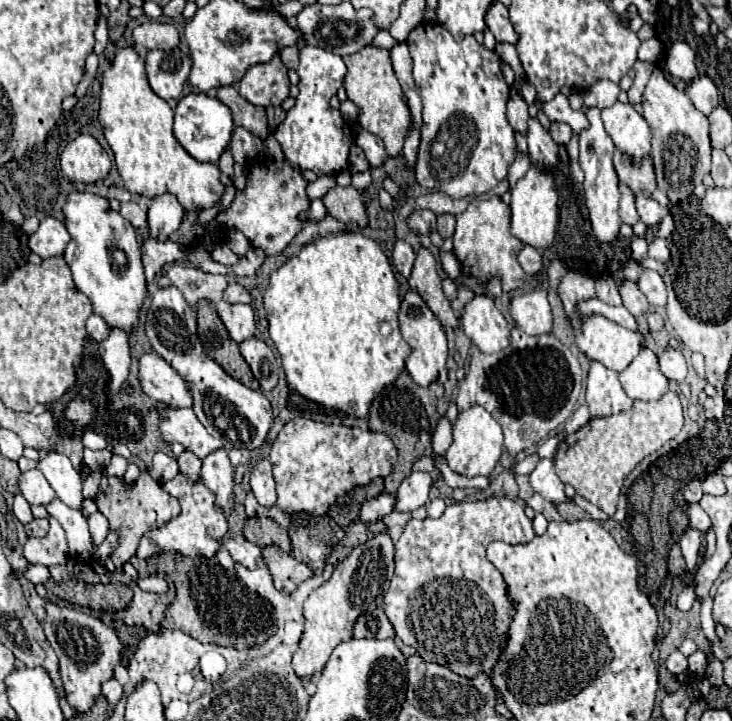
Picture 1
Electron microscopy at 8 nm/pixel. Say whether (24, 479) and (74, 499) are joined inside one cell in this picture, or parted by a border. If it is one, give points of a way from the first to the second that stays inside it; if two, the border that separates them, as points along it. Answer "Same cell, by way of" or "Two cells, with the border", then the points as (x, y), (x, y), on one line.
Two cells, with the border (38, 467), (49, 481), (51, 488), (55, 490), (57, 498)

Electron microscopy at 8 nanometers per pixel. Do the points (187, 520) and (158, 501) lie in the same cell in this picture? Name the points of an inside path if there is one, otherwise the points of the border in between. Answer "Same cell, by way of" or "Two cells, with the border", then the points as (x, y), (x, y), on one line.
Two cells, with the border (153, 531), (164, 527), (165, 524), (168, 524), (181, 513), (179, 501), (168, 492), (165, 492), (162, 485)

